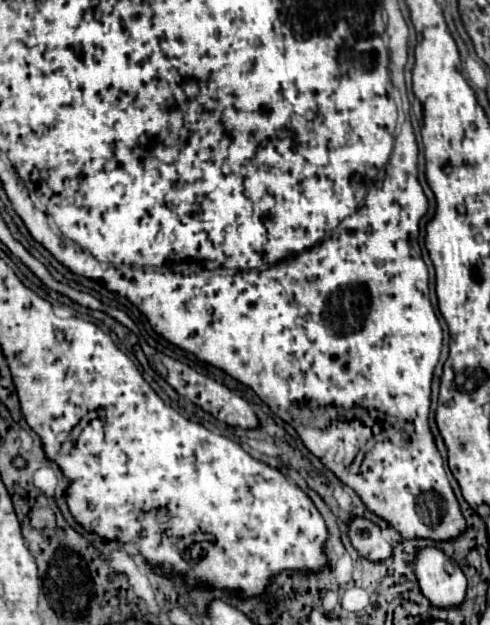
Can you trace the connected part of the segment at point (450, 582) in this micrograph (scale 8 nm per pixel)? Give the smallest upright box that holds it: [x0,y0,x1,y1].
[416,547,466,607]

